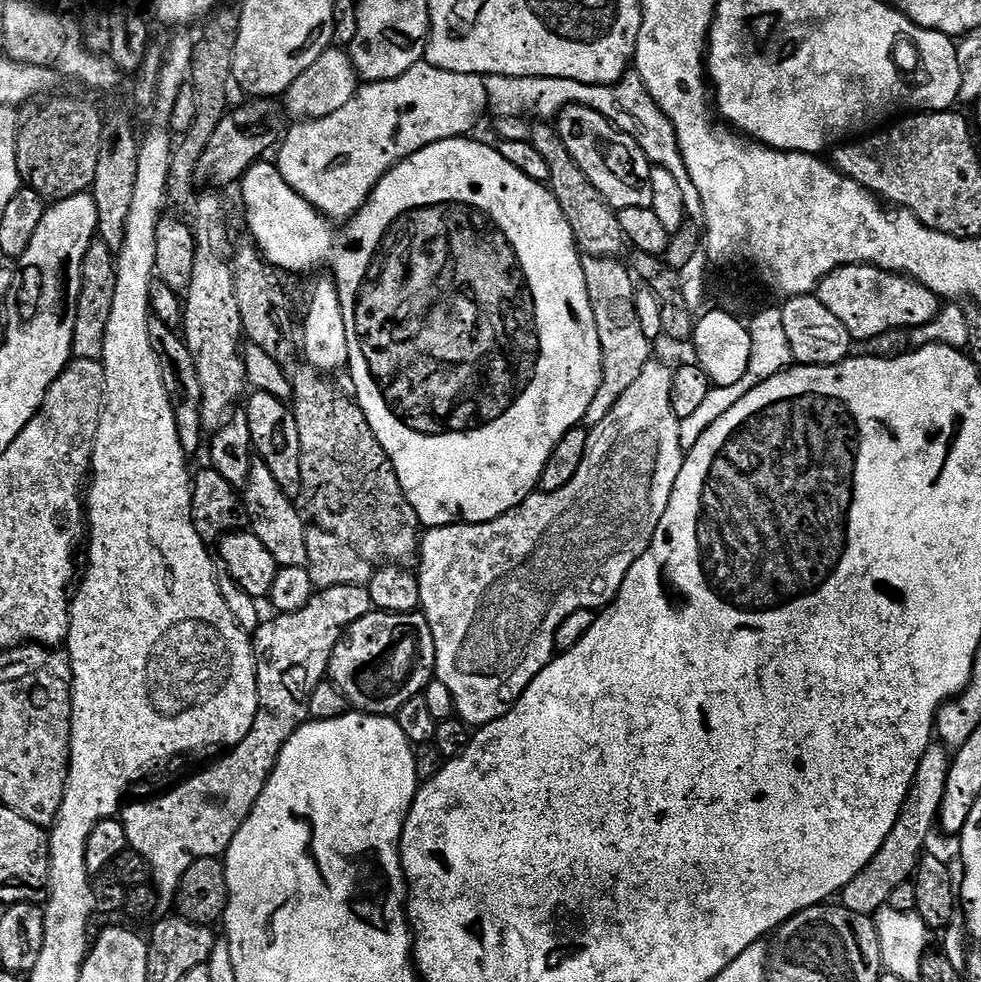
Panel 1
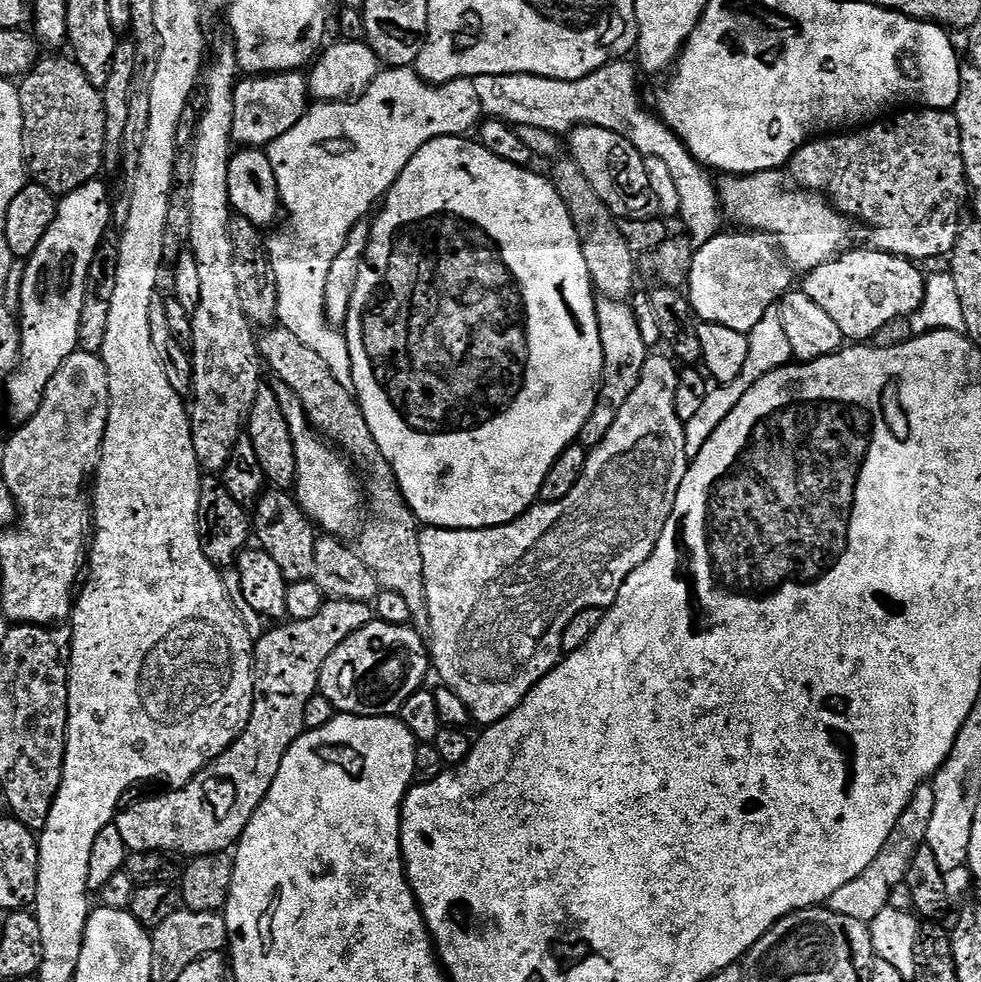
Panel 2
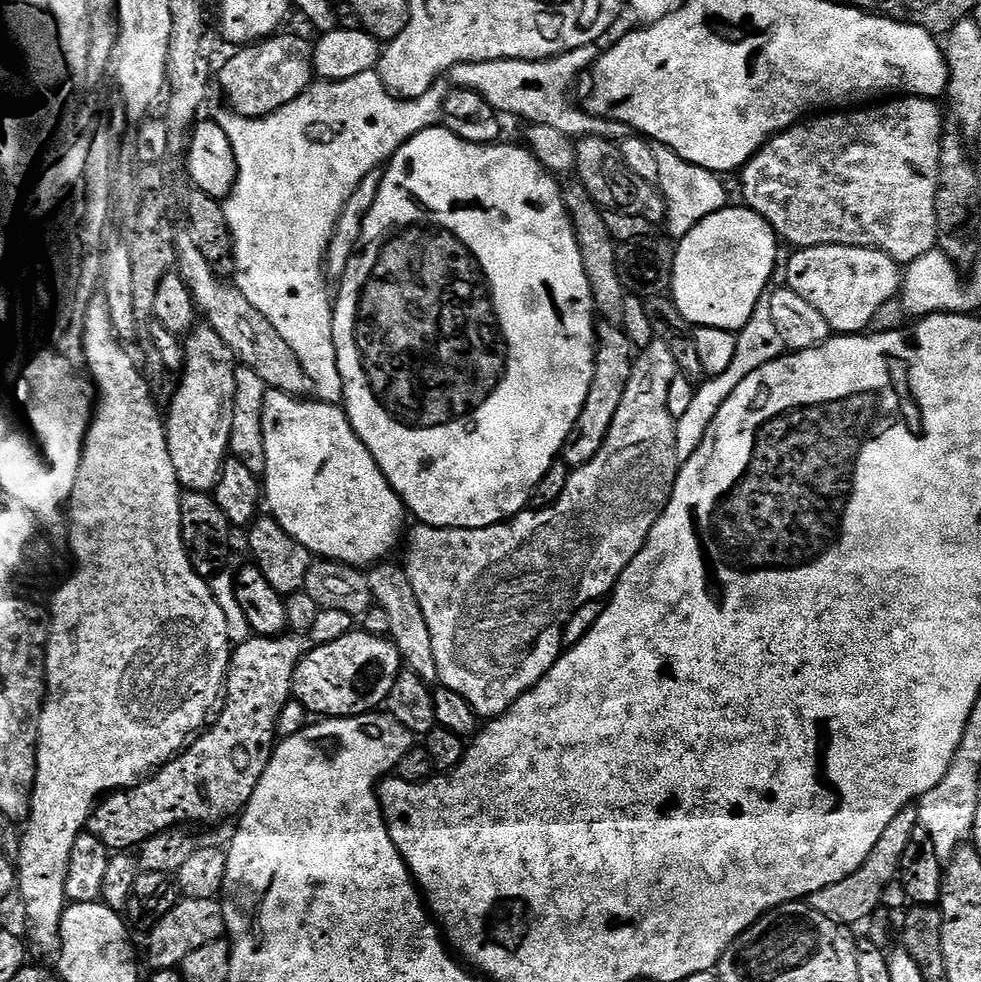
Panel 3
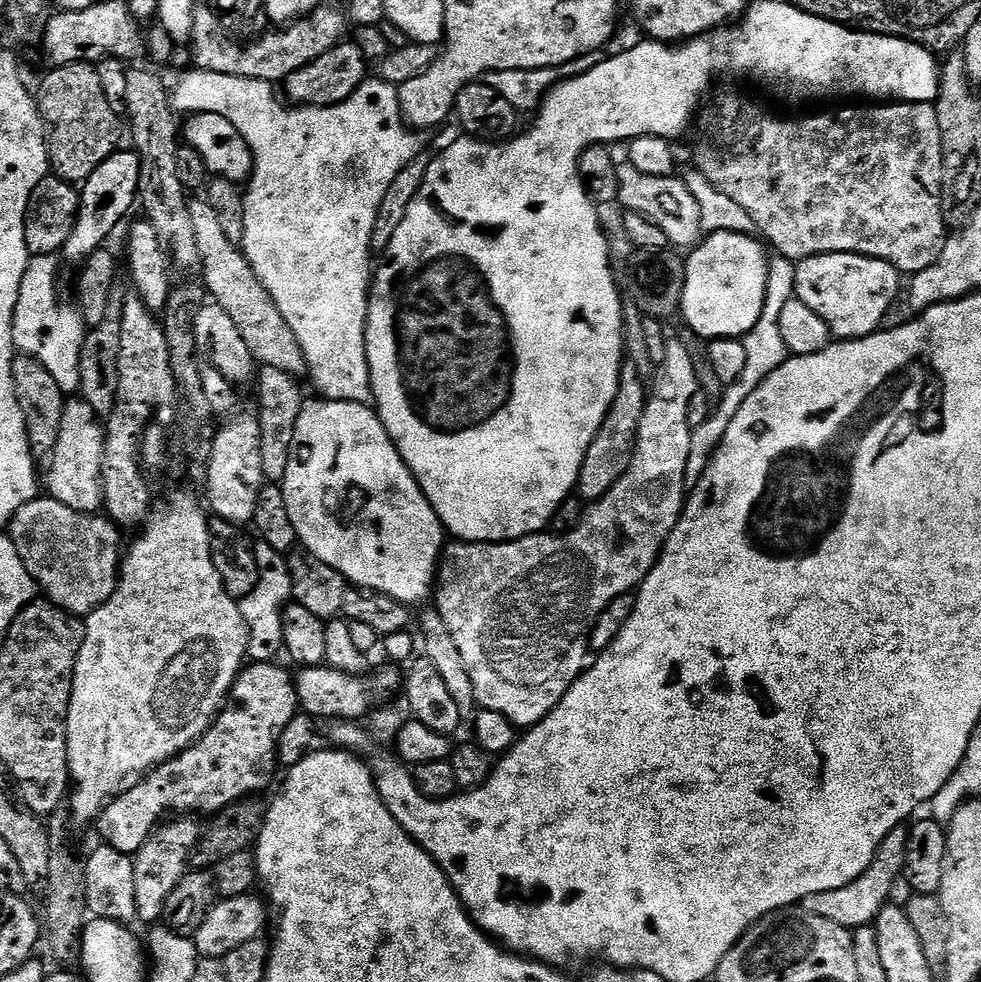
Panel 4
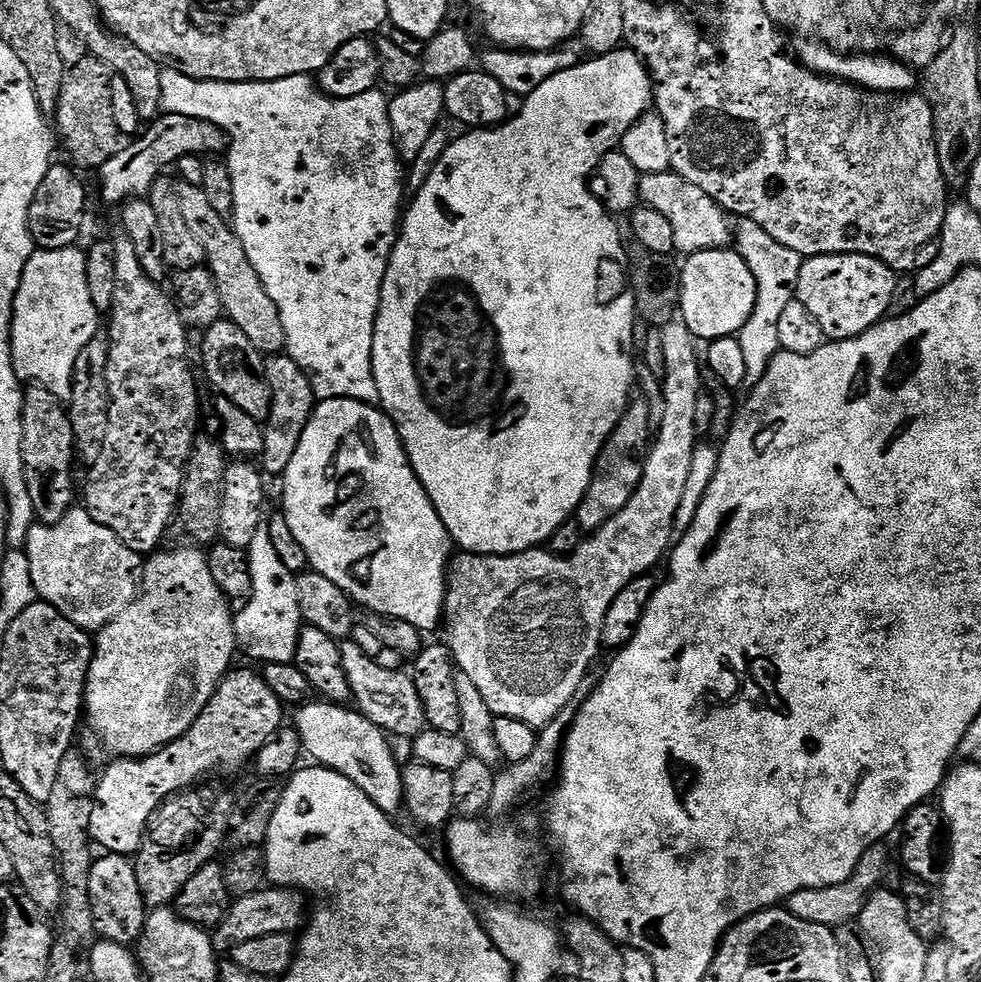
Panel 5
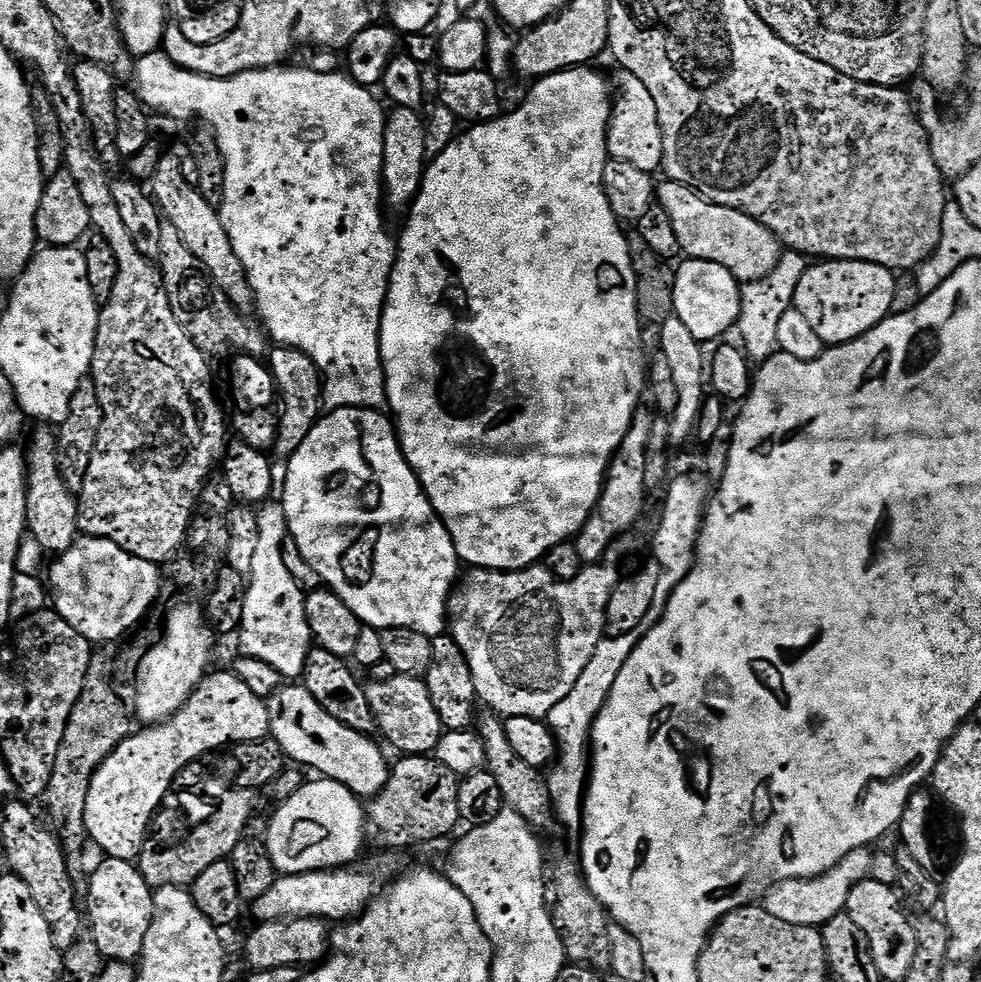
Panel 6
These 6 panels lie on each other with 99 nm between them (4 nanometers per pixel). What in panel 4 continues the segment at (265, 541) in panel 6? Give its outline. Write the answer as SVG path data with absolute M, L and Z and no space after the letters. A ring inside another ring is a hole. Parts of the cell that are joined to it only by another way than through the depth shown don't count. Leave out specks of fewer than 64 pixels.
M263 542L256 544L256 561L260 577L258 586L254 586L252 593L239 601L240 613L248 627L248 655L251 660L272 660L281 655L284 646L282 634L282 618L284 607L292 600L292 579L288 573L289 561L281 553L274 550L274 546Z

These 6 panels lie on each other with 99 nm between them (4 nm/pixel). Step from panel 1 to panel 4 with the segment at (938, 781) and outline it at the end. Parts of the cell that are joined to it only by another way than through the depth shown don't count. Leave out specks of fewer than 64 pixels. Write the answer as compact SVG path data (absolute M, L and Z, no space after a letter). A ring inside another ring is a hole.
M907 827L890 830L888 837L880 843L870 866L866 866L866 870L857 880L838 890L822 890L822 894L810 894L802 902L804 911L818 914L818 918L827 918L829 922L838 922L838 926L849 930L869 927L875 921L876 915L889 903L890 886L893 885L894 879L903 873L907 841Z

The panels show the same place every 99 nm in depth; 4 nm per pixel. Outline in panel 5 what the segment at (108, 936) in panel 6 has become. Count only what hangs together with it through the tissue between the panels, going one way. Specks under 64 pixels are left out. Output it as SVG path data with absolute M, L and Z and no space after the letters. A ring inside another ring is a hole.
M104 854L101 857L101 860L93 859L90 870L90 910L94 910L96 935L128 946L139 940L149 913L142 890L138 890L136 866L127 856Z

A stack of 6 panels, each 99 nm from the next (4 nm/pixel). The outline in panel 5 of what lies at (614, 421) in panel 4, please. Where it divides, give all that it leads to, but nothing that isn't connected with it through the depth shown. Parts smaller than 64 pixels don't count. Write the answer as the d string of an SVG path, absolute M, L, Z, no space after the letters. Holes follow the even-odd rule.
M640 394L633 395L618 426L614 426L610 438L604 443L592 471L590 486L575 510L574 519L580 523L585 533L591 534L599 530L610 518L614 518L614 514L618 514L618 510L622 510L622 506L626 506L626 502L630 502L630 498L634 498L634 490L638 490L642 482L644 462L648 458L653 436L646 398Z

